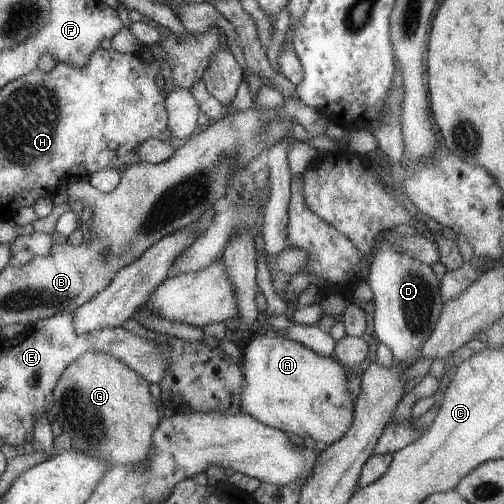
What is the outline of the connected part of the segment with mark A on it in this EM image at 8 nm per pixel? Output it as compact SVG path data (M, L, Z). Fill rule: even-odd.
M264 334L251 339L243 352L239 361L243 382L241 411L283 432L291 432L301 438L313 438L318 445L333 444L347 432L352 423L354 398L347 386L347 370L336 359L319 356L300 342Z

